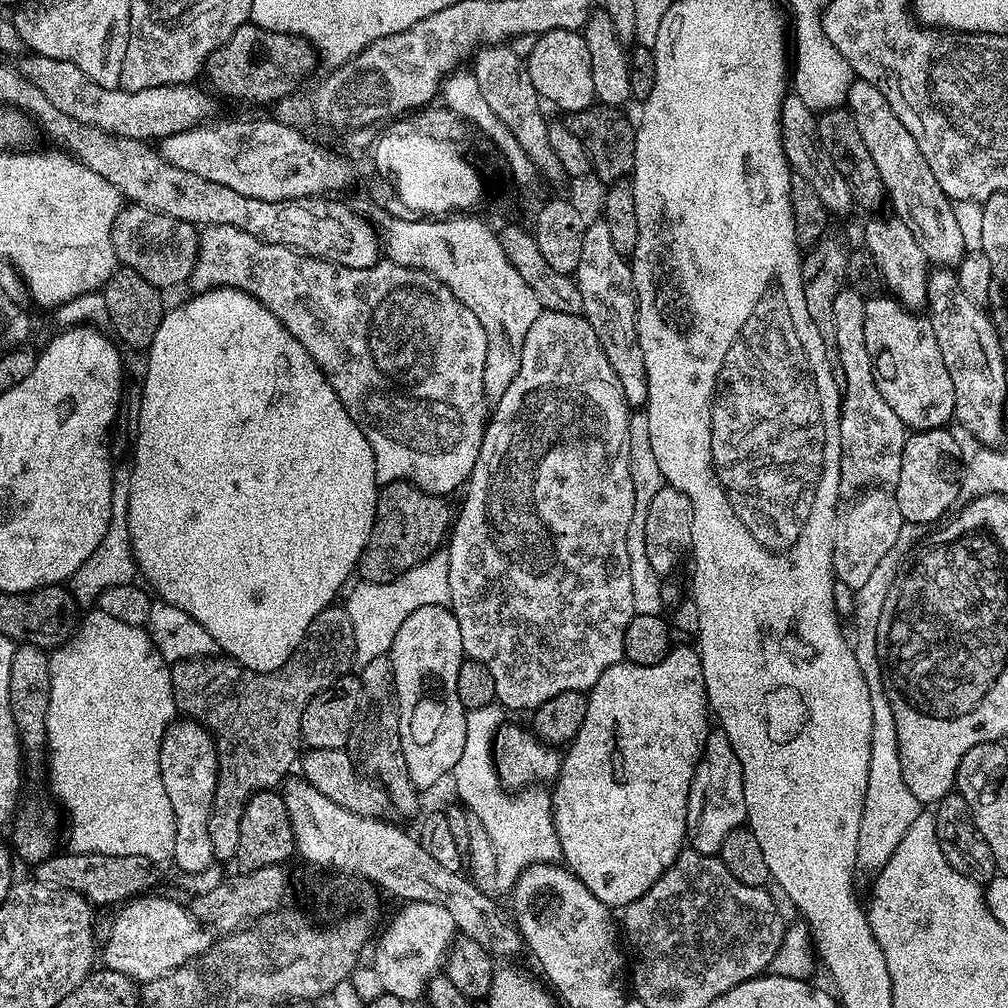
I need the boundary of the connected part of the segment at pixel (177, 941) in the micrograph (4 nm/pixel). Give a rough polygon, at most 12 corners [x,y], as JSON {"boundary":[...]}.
{"boundary":[[176,900],[119,909],[103,967],[133,982],[200,955],[207,931]]}

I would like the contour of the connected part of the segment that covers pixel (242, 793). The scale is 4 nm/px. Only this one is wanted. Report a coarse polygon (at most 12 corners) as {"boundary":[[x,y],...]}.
{"boundary":[[347,607],[273,672],[179,660],[172,693],[216,742],[210,846],[235,861],[248,799],[302,752],[313,696],[353,671]]}

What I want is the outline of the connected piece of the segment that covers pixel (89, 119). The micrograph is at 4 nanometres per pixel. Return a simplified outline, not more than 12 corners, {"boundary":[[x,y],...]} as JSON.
{"boundary":[[24,55],[18,70],[62,114],[159,142],[205,123],[195,83],[127,92],[74,62]]}

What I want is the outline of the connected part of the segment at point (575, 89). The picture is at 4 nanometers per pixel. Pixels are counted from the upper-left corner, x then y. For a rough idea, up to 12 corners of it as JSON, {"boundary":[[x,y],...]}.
{"boundary":[[550,30],[526,57],[541,101],[564,114],[596,100],[580,32]]}

